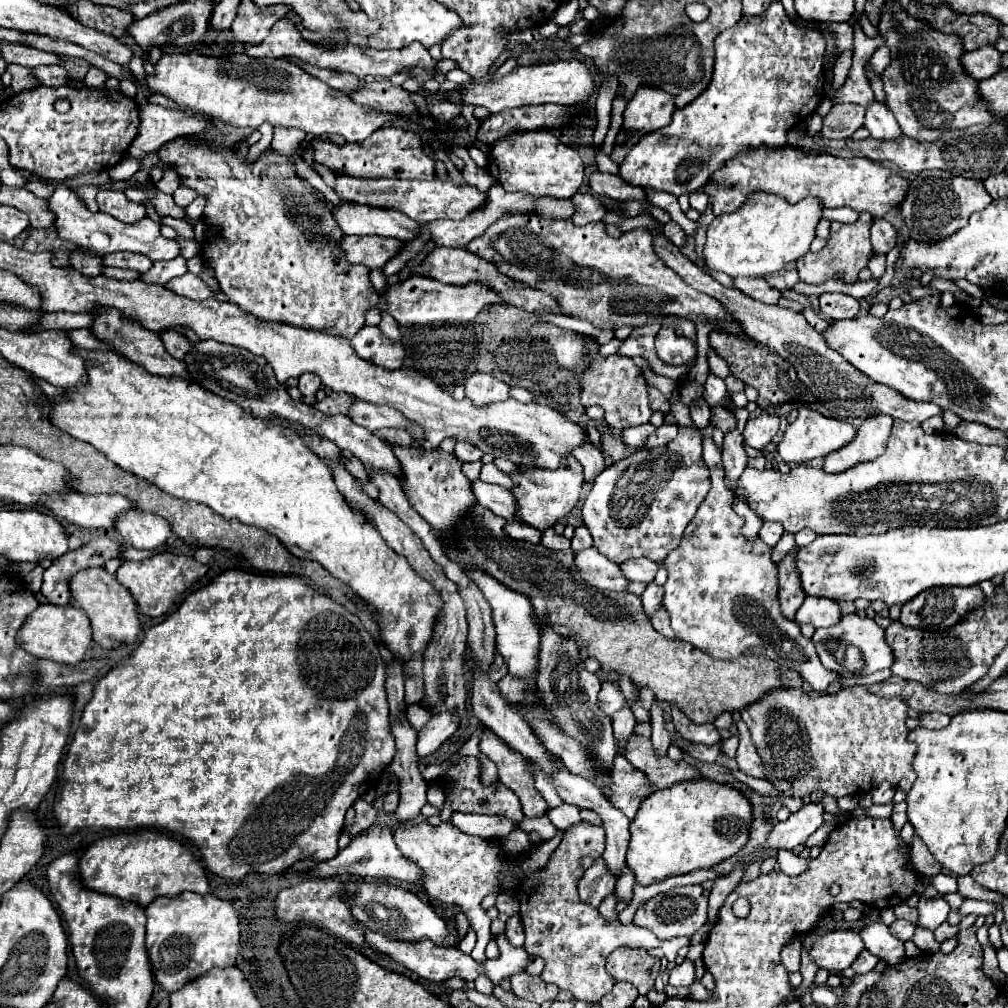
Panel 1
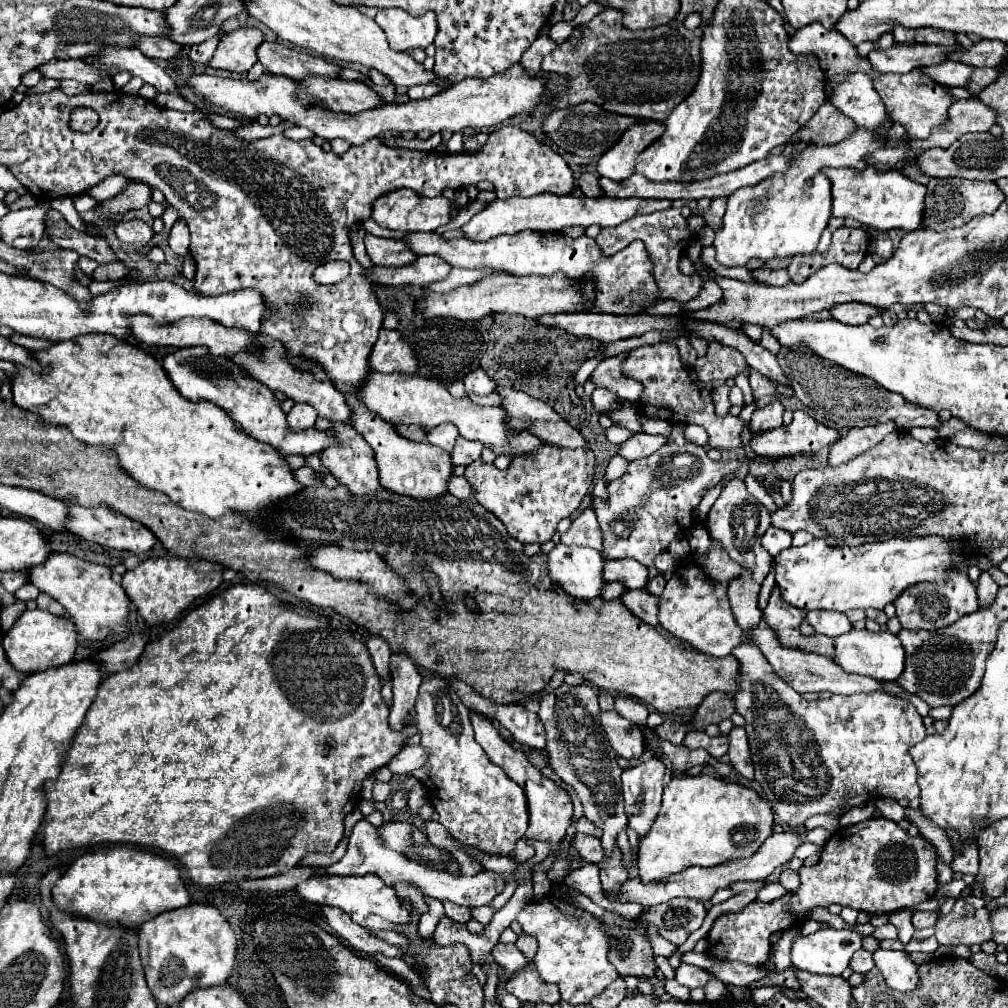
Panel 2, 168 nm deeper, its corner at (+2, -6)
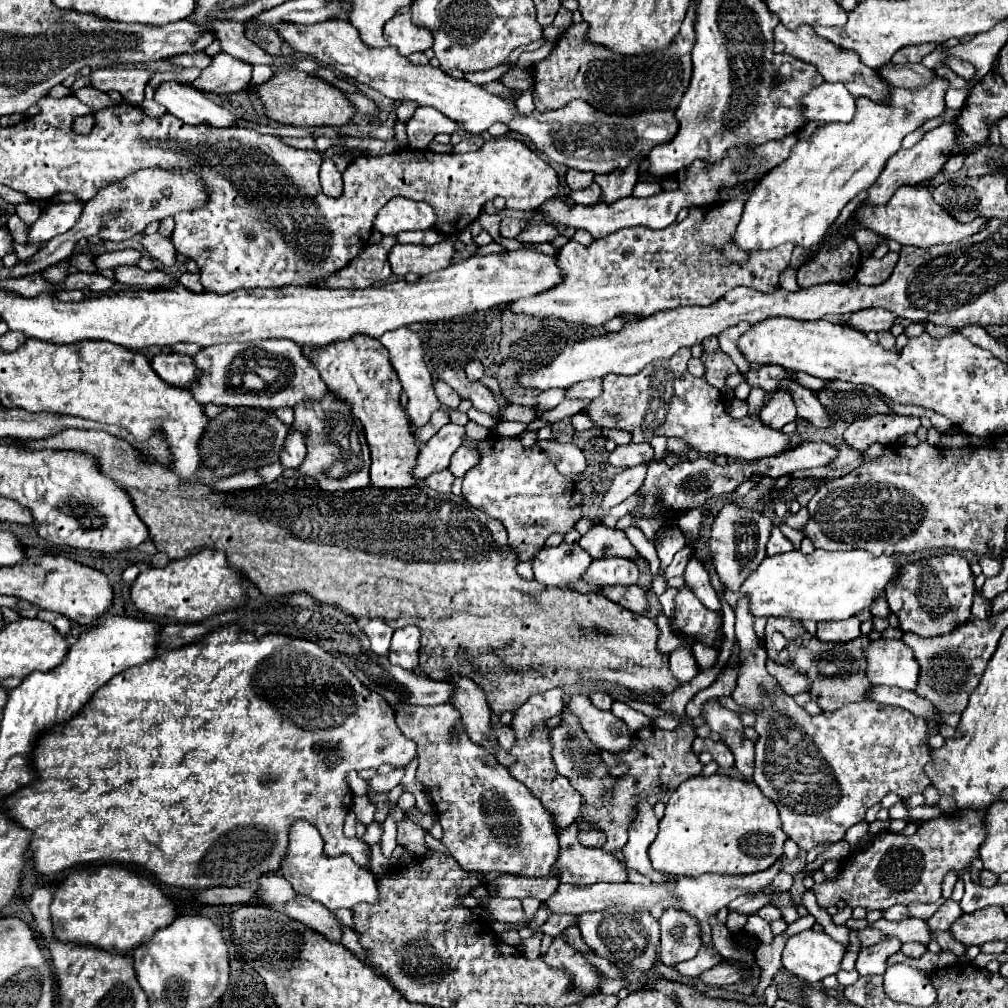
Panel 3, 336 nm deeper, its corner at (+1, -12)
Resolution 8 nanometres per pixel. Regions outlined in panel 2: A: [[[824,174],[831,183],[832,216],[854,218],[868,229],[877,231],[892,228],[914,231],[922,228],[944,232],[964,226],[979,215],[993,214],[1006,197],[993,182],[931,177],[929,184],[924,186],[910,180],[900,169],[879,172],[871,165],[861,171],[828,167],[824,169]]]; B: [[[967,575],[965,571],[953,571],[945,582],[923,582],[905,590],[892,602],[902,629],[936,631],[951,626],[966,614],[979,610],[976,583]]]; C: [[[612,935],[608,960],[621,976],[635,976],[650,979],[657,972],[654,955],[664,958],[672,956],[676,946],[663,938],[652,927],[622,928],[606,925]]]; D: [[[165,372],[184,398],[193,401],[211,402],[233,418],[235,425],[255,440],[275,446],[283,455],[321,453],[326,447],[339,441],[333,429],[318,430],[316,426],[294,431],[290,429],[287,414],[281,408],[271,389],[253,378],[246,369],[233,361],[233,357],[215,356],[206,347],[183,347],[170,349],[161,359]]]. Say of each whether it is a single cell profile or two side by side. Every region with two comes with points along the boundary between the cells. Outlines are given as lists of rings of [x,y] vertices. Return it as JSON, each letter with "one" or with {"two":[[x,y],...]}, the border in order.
{"A":{"two":[[926,186],[923,198],[921,227]]},"B":"one","C":{"two":[[646,927],[643,932],[654,954]]},"D":"one"}

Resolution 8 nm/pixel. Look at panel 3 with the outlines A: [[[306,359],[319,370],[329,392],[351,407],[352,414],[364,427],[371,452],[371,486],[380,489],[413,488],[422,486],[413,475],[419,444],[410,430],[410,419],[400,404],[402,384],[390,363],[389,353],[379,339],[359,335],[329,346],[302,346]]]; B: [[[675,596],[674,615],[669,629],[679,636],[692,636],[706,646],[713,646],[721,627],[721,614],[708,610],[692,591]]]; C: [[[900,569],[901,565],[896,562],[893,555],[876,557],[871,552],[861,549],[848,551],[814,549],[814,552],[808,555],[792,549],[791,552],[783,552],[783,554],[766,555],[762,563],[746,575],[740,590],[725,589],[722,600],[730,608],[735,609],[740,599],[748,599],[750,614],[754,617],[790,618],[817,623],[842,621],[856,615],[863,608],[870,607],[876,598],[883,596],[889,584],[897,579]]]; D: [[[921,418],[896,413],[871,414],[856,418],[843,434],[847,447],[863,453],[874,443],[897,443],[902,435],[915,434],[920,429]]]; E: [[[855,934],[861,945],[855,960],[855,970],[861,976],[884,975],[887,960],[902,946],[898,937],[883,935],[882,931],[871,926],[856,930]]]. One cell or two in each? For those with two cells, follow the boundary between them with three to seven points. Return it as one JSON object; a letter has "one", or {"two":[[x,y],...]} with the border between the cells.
{"A":"one","B":"one","C":"one","D":"one","E":{"two":[[885,935],[875,943],[861,948]]}}

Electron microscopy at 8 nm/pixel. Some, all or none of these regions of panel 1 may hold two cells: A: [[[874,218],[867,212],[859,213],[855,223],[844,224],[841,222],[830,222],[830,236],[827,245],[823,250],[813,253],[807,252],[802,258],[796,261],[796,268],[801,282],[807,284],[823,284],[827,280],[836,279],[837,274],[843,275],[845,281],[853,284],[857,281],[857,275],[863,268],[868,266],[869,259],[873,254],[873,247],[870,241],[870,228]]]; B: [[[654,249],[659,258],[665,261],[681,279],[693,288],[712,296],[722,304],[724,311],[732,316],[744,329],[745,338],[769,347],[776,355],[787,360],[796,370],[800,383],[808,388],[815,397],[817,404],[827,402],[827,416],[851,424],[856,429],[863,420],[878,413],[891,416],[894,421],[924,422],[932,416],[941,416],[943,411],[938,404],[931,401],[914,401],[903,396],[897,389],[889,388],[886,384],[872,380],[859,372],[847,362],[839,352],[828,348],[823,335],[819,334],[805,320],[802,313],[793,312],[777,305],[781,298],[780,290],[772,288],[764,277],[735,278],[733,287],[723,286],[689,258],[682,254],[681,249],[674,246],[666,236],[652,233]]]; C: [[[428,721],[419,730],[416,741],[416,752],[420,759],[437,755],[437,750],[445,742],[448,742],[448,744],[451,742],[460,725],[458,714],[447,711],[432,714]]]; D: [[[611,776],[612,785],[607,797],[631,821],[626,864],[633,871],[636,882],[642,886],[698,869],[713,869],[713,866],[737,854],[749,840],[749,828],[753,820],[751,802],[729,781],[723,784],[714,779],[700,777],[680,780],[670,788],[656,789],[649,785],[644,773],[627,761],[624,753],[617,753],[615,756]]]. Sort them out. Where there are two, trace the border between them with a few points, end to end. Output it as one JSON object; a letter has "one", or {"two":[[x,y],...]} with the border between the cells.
{"A":"one","B":{"two":[[733,287],[765,304],[776,305]]},"C":"one","D":{"two":[[655,788],[639,804],[632,821]]}}

